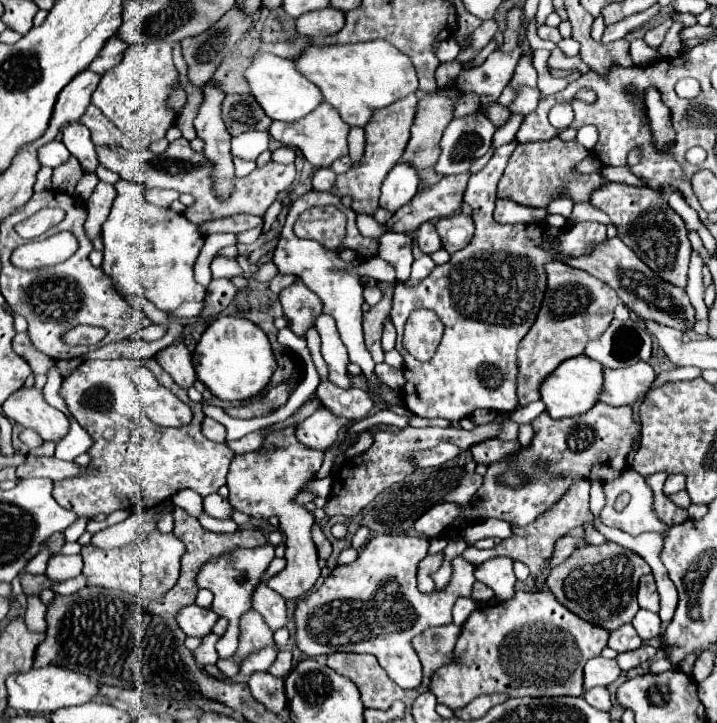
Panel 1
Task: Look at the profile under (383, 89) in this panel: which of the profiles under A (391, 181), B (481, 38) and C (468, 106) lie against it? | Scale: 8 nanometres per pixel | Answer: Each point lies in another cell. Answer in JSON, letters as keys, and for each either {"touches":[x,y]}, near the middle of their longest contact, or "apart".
{"A":"apart","B":"apart","C":"apart"}

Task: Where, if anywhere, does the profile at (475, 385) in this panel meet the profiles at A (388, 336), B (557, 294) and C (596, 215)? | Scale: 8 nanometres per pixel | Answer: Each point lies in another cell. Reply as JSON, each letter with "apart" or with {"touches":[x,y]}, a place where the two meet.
{"A":{"touches":[395,330]},"B":{"touches":[529,329]},"C":{"touches":[588,220]}}

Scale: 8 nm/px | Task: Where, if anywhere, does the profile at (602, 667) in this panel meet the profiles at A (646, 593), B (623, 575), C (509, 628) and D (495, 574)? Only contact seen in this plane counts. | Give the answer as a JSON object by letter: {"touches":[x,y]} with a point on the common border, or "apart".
{"A":"apart","B":"apart","C":{"touches":[583,670]},"D":"apart"}

